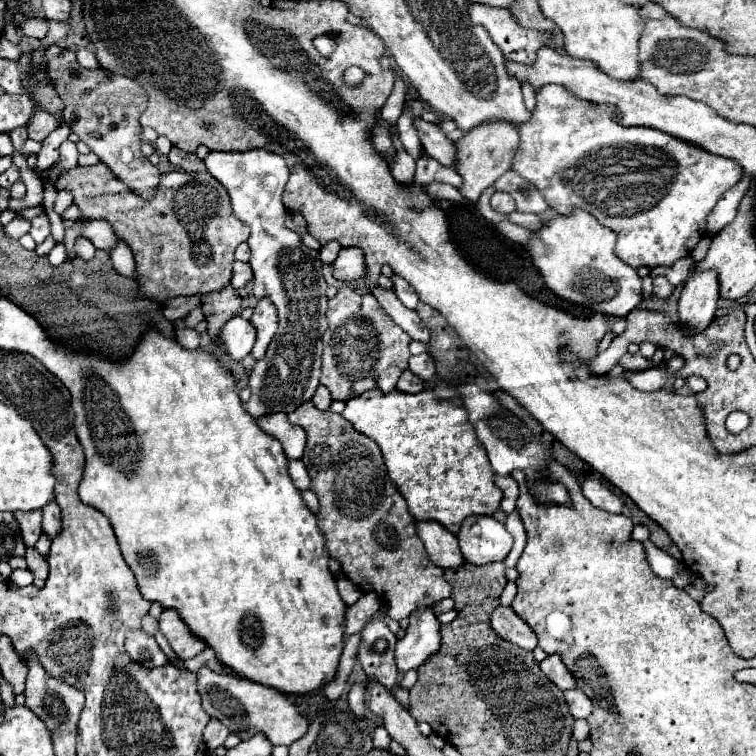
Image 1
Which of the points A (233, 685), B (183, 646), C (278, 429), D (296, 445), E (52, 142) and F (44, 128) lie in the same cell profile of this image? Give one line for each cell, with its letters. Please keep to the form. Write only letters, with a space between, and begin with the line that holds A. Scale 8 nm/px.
A
B
C D
E
F

